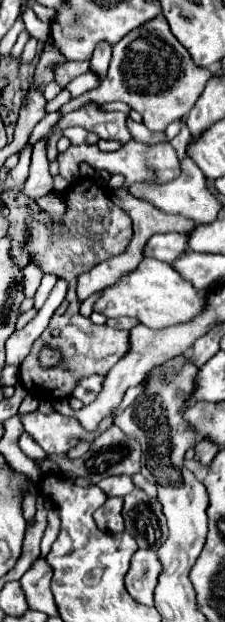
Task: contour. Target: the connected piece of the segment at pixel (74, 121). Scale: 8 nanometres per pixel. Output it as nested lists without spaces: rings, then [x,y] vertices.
[[[85,105],[79,111],[73,111],[69,115],[63,115],[59,123],[53,127],[55,129],[67,129],[67,127],[85,127],[87,131],[99,135],[99,139],[107,141],[131,141],[131,133],[127,129],[127,115],[125,113],[103,113],[97,109],[97,105]]]

